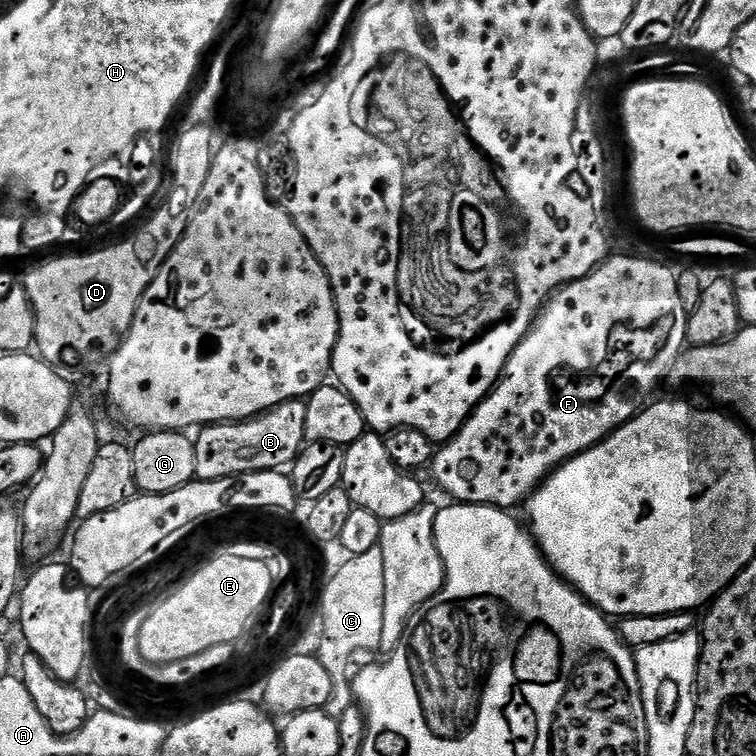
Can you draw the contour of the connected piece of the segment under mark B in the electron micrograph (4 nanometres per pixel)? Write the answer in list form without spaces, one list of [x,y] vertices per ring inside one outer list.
[[[287,400],[269,412],[261,412],[251,420],[225,422],[201,427],[195,433],[194,459],[197,480],[217,480],[241,476],[247,472],[284,470],[300,455],[306,443],[306,403]]]

